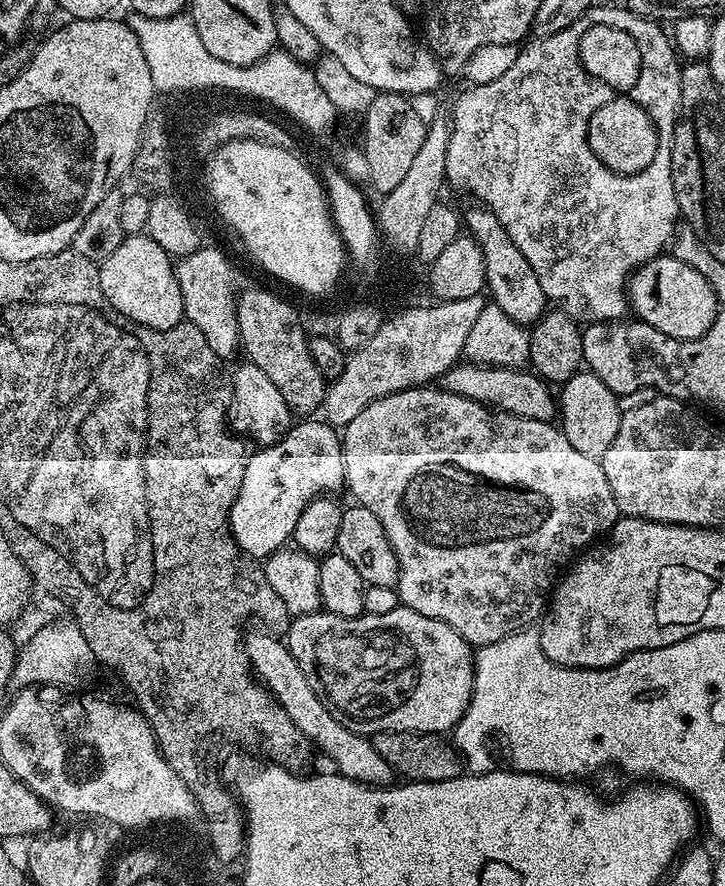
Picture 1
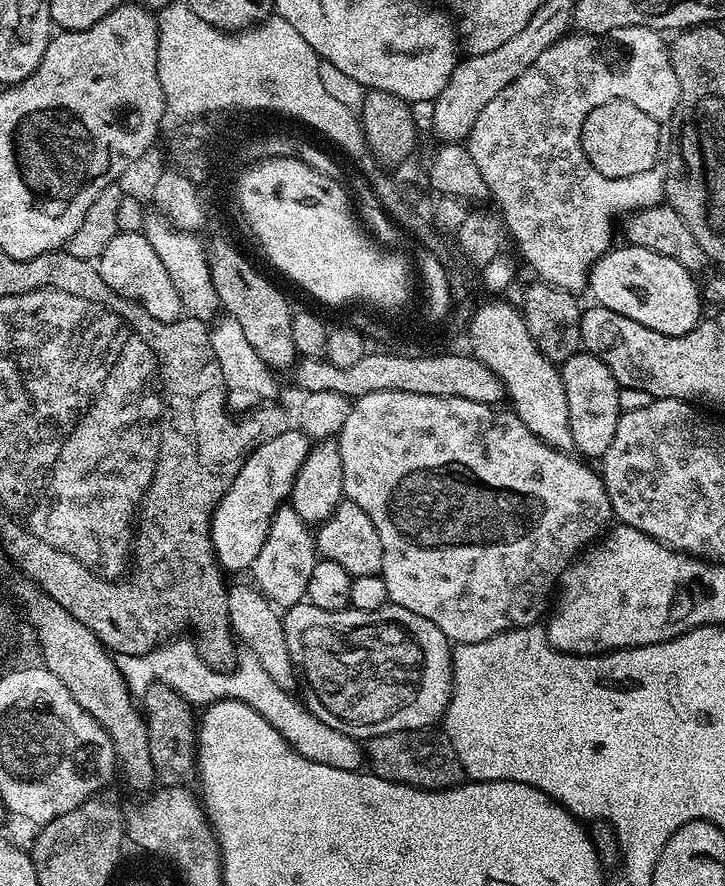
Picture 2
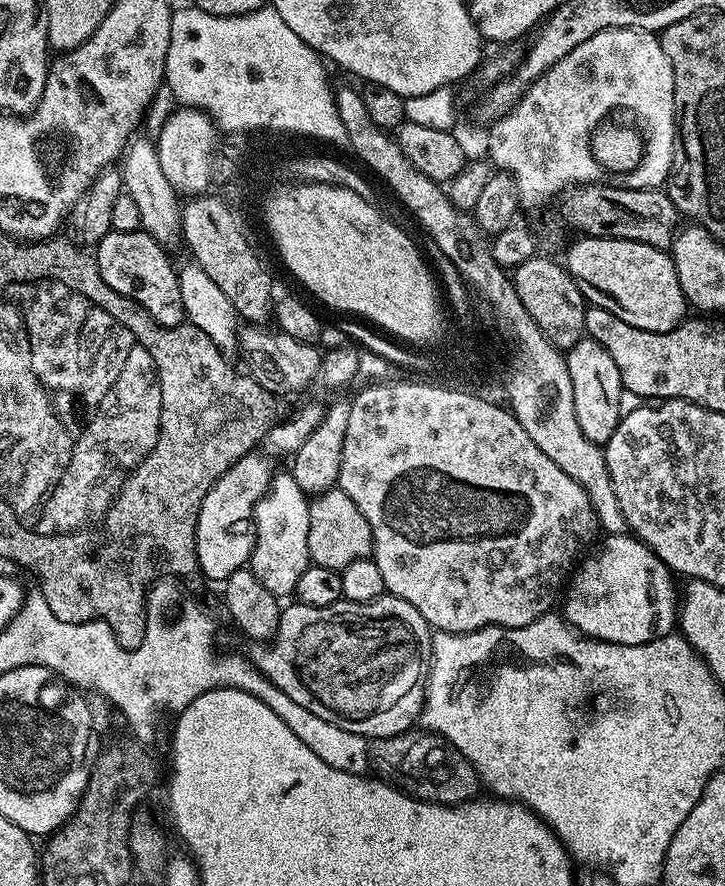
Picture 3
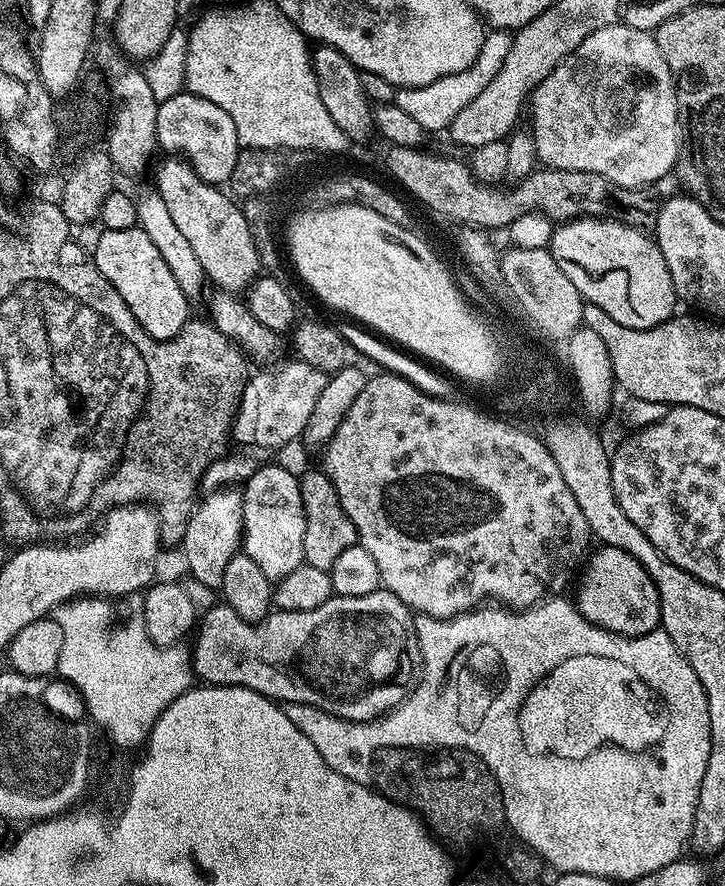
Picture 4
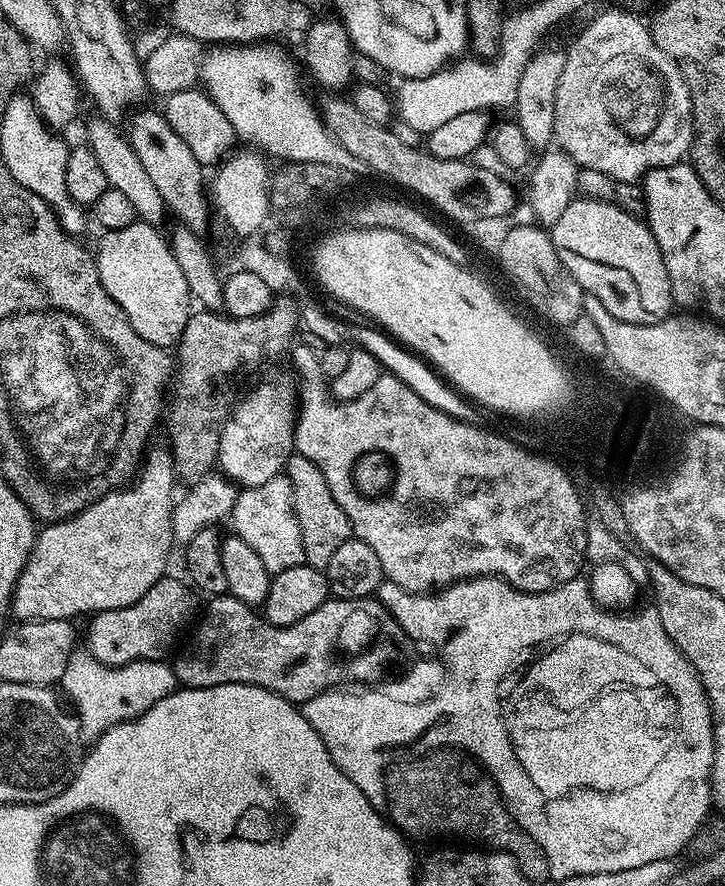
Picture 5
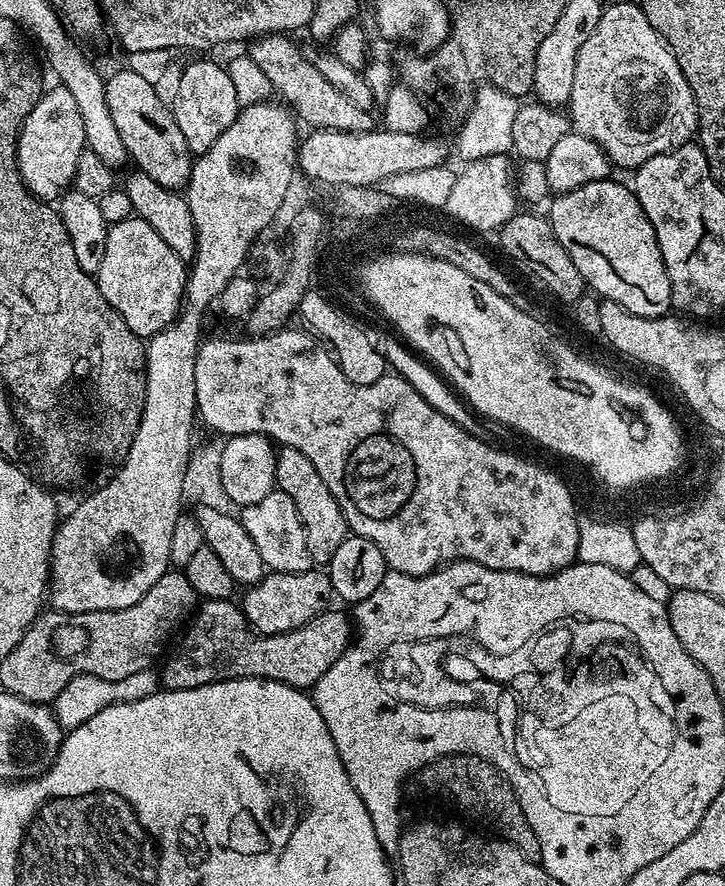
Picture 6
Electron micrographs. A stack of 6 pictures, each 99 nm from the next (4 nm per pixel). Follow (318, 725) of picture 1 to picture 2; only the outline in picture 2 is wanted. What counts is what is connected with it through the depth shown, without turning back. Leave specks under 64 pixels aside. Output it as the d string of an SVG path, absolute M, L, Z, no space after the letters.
M255 583L232 584L228 590L228 626L232 635L247 651L258 658L258 663L266 669L266 674L278 682L287 690L294 689L296 680L292 677L294 665L290 658L290 652L286 650L286 630L284 629L284 617L278 611L275 604L261 594Z

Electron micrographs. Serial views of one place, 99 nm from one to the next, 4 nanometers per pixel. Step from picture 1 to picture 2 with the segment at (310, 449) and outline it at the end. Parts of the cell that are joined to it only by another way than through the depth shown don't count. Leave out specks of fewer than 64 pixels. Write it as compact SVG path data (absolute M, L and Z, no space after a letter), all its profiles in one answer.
M289 430L278 434L278 438L270 438L270 442L259 444L246 458L242 470L238 470L238 478L226 490L222 502L212 511L212 549L216 555L216 563L225 573L240 572L251 569L254 558L258 558L258 550L262 550L262 542L266 542L270 522L274 518L276 509L281 507L291 497L294 478L306 462L310 449L310 441L306 433L299 430Z

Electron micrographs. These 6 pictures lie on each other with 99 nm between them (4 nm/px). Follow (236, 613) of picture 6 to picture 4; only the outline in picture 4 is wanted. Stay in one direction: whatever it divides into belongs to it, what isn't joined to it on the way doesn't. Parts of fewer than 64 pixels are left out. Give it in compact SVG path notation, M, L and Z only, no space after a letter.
M387 590L362 594L362 598L346 598L345 596L333 595L332 599L318 606L314 610L298 610L297 612L281 612L273 610L269 612L265 620L259 620L257 624L246 622L234 614L230 605L217 602L208 613L201 615L198 620L198 627L195 629L196 645L190 648L190 659L192 670L197 681L208 686L218 688L249 688L258 694L267 696L268 699L284 704L305 704L314 706L323 712L334 714L343 720L376 720L380 716L385 716L391 708L396 708L407 698L416 684L420 681L422 671L422 661L420 658L420 643L416 633L416 622L413 613L398 599L395 594Z

